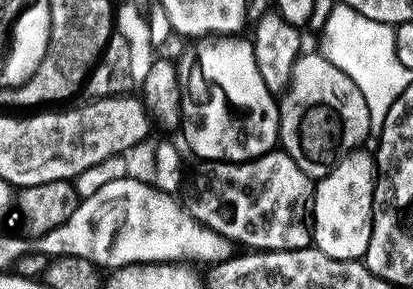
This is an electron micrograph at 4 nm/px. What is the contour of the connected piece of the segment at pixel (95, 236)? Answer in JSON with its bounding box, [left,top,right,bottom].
[34,176,233,268]

